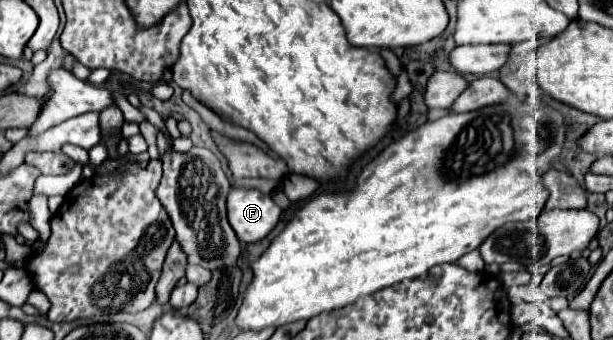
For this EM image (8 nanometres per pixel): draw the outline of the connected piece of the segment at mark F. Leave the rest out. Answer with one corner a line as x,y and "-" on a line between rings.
231,188
227,196
229,224
241,242
263,240
279,222
281,208
255,188

